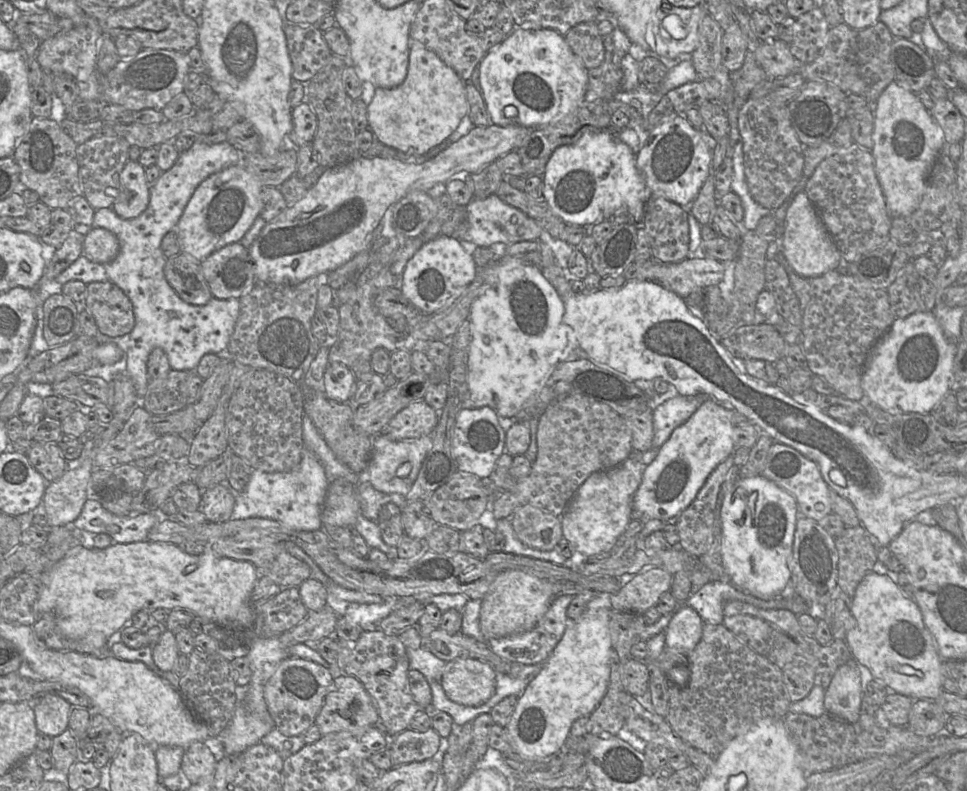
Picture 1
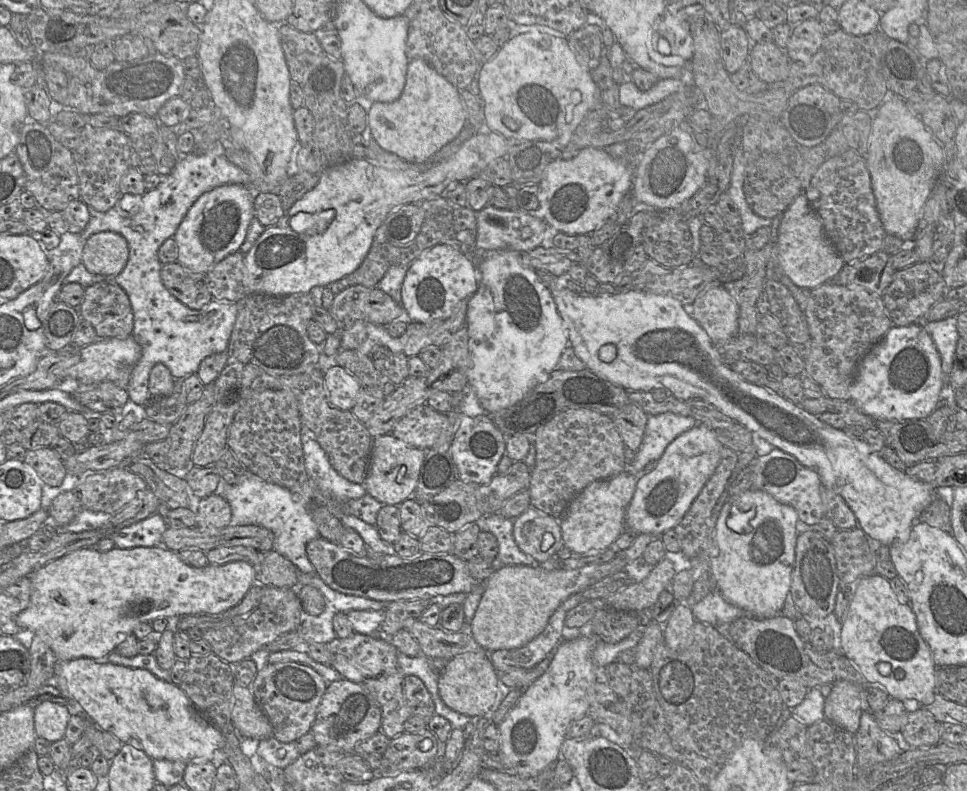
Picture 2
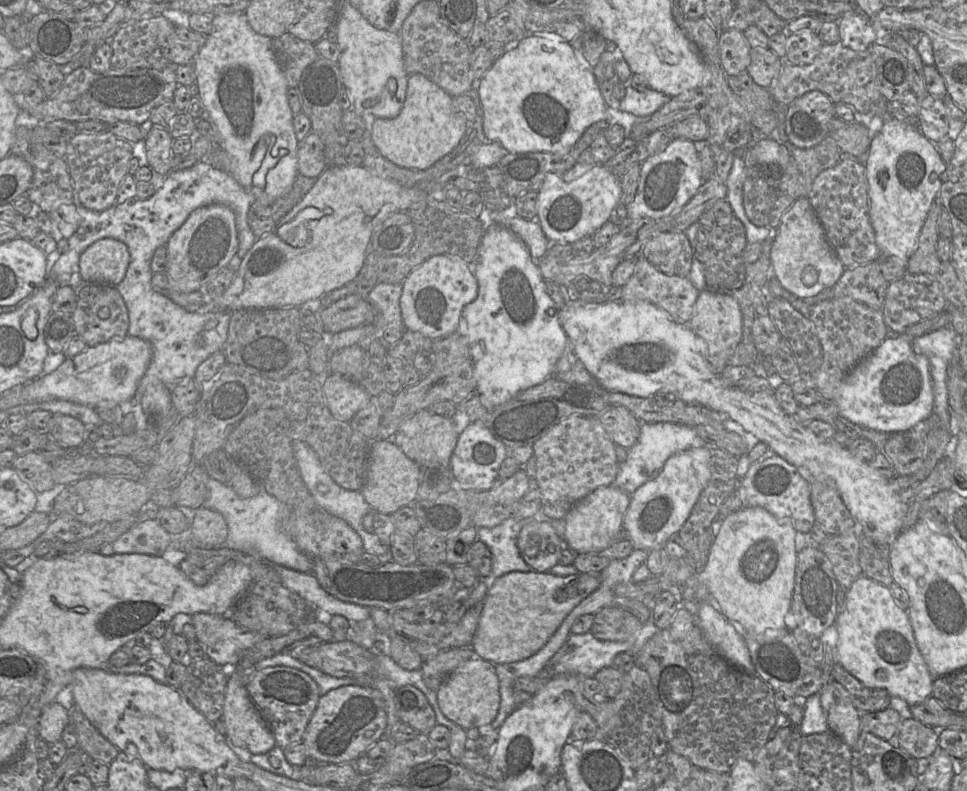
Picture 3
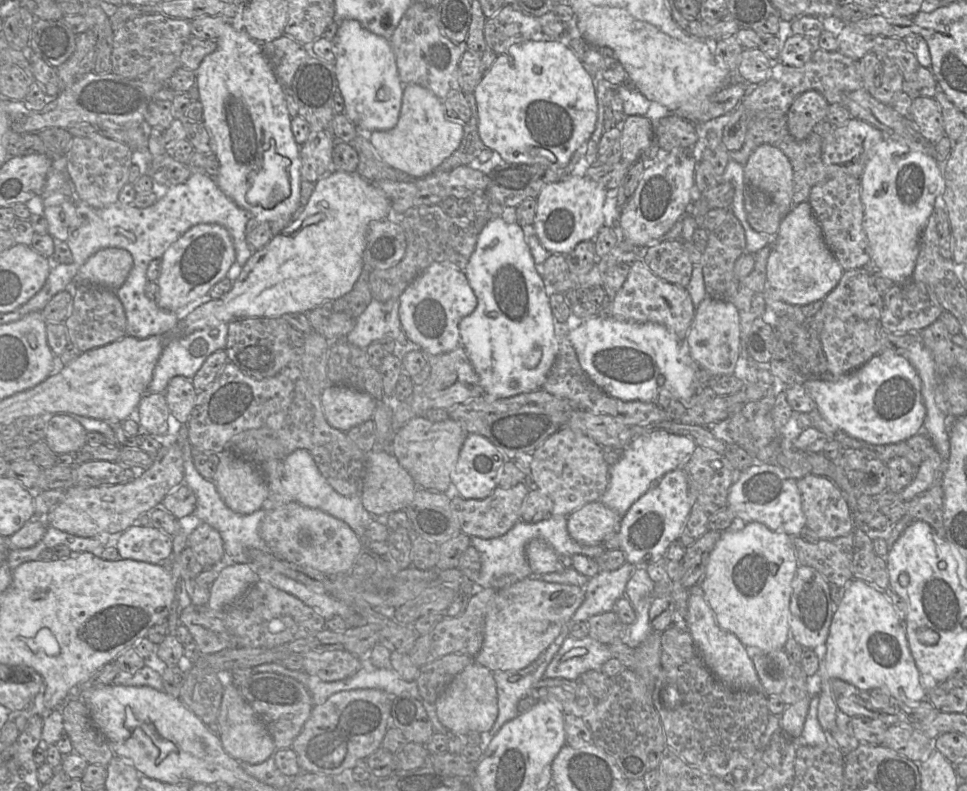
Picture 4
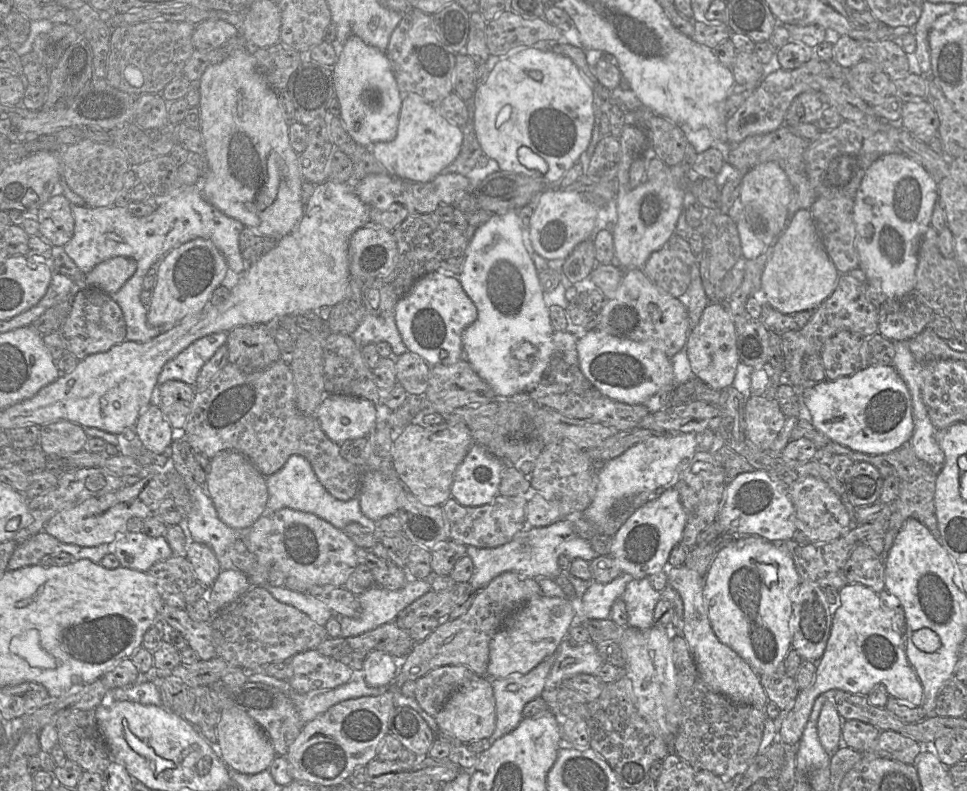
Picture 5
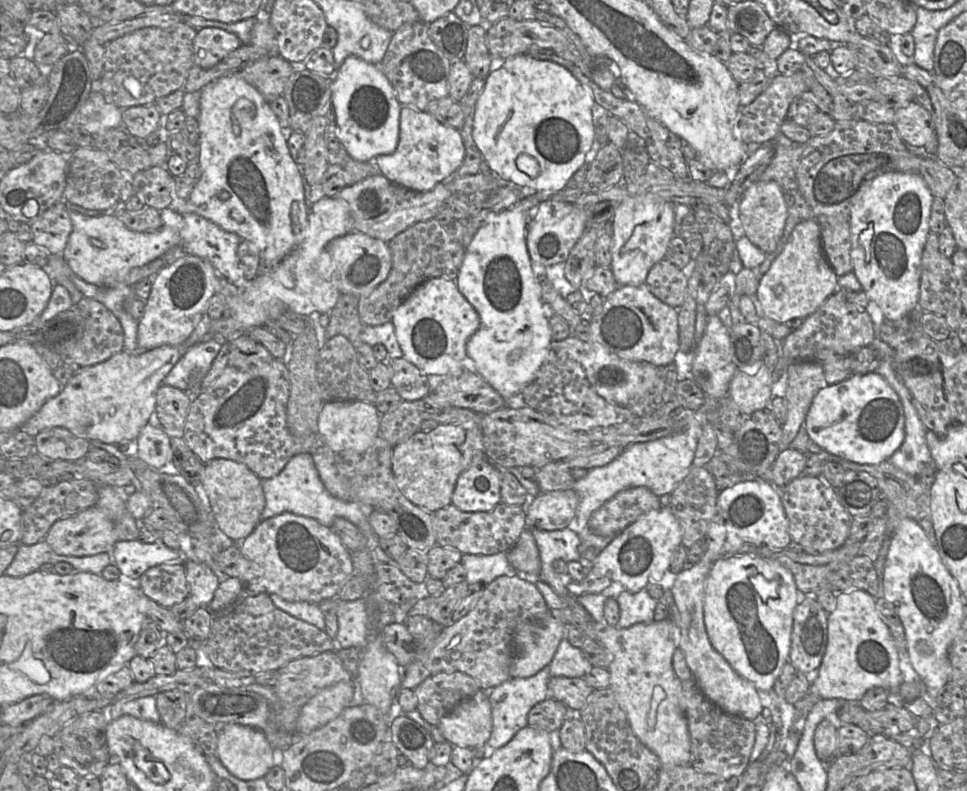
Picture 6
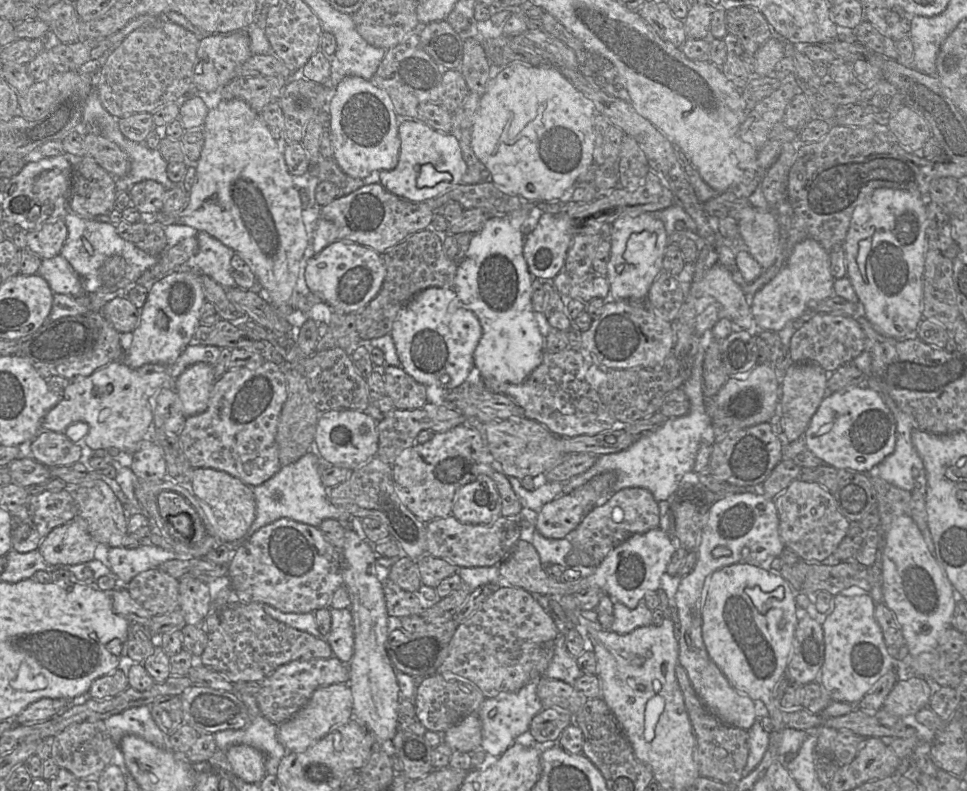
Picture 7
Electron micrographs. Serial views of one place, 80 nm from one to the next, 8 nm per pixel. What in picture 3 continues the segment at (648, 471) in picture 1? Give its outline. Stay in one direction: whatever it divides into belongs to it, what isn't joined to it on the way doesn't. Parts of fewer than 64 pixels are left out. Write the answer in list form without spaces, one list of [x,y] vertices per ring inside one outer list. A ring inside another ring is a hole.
[[[707,445],[690,447],[672,455],[658,476],[641,485],[632,495],[623,520],[623,529],[634,548],[647,552],[663,548],[672,534],[679,532],[711,476],[711,449]]]

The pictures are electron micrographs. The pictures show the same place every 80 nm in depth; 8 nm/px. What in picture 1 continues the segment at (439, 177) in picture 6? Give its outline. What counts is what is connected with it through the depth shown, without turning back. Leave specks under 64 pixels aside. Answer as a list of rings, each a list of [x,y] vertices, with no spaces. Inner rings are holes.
[[[411,41],[404,82],[395,88],[376,88],[367,111],[368,127],[379,141],[406,154],[424,155],[447,139],[465,116],[466,83],[435,53]]]

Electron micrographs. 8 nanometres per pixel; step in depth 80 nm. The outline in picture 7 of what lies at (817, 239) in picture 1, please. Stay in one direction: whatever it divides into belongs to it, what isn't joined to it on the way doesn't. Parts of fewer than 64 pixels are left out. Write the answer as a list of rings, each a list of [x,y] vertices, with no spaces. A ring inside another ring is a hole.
[[[806,238],[796,244],[778,274],[754,295],[751,311],[760,330],[779,331],[797,320],[810,306],[834,294],[829,253],[820,243]]]

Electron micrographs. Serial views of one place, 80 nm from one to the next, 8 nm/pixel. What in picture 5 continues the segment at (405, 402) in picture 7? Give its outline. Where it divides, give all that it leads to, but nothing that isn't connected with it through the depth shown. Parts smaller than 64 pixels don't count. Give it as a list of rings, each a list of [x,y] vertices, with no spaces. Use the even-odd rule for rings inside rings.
[[[408,350],[394,358],[396,381],[409,396],[424,396],[428,386],[430,365],[419,355]]]

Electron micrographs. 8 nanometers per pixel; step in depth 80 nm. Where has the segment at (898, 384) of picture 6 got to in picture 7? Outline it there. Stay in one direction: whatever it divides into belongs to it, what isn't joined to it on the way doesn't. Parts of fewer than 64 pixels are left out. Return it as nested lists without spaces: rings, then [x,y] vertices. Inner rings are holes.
[[[888,401],[896,421],[894,451],[876,467],[876,473],[888,483],[910,491],[915,498],[926,497],[926,471],[911,441],[913,426],[909,416]]]

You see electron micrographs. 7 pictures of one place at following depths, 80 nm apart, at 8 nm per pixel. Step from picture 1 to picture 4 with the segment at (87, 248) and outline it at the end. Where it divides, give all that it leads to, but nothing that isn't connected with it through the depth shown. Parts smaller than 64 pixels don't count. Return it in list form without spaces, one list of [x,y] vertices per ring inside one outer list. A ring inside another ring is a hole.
[[[120,248],[97,251],[78,269],[80,284],[91,284],[116,291],[133,267],[131,254]]]

